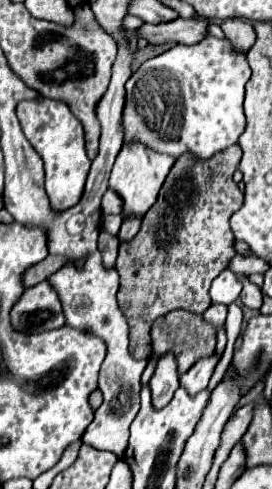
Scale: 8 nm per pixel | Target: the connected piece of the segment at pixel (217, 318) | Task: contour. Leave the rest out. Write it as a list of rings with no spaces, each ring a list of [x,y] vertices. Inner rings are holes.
[[[211,305],[203,317],[209,321],[209,325],[213,325],[215,329],[221,329],[225,325],[225,319],[227,319],[227,307],[225,305]]]

